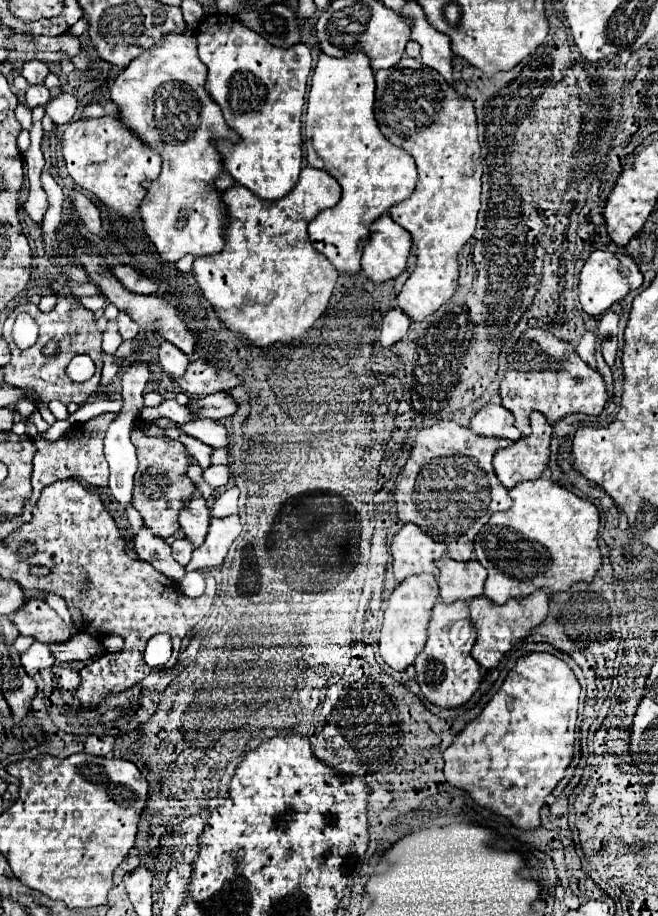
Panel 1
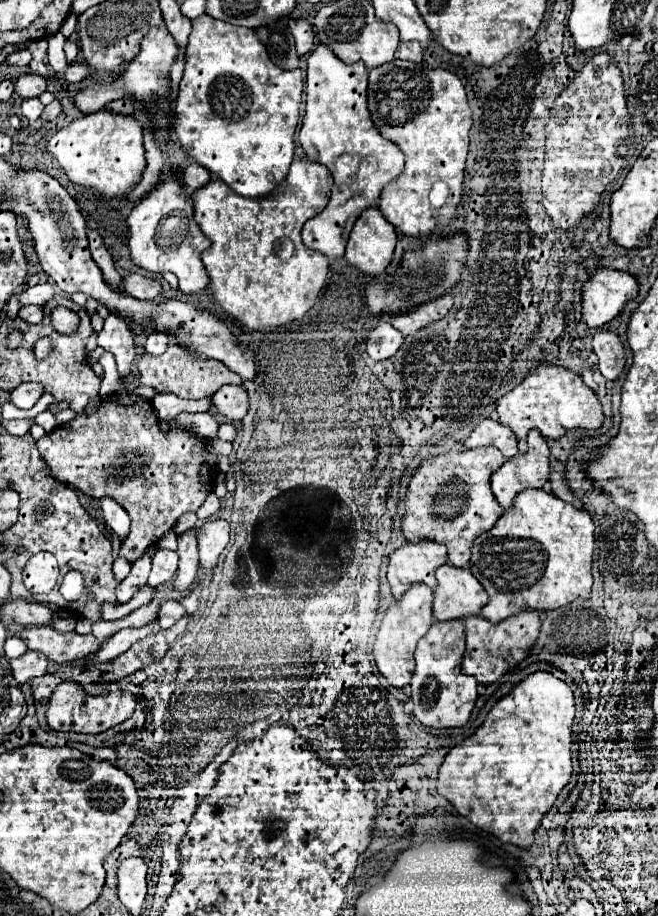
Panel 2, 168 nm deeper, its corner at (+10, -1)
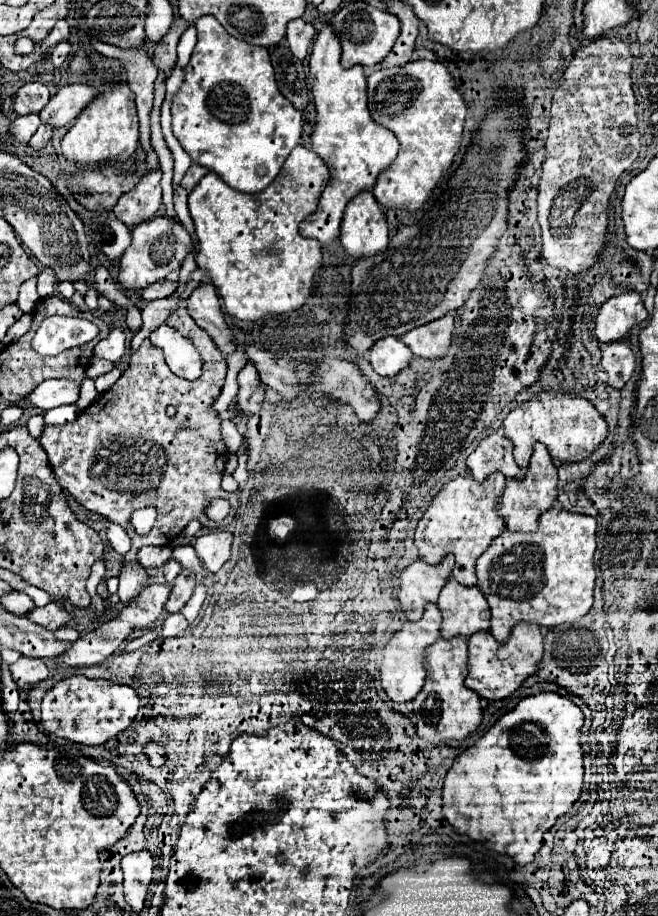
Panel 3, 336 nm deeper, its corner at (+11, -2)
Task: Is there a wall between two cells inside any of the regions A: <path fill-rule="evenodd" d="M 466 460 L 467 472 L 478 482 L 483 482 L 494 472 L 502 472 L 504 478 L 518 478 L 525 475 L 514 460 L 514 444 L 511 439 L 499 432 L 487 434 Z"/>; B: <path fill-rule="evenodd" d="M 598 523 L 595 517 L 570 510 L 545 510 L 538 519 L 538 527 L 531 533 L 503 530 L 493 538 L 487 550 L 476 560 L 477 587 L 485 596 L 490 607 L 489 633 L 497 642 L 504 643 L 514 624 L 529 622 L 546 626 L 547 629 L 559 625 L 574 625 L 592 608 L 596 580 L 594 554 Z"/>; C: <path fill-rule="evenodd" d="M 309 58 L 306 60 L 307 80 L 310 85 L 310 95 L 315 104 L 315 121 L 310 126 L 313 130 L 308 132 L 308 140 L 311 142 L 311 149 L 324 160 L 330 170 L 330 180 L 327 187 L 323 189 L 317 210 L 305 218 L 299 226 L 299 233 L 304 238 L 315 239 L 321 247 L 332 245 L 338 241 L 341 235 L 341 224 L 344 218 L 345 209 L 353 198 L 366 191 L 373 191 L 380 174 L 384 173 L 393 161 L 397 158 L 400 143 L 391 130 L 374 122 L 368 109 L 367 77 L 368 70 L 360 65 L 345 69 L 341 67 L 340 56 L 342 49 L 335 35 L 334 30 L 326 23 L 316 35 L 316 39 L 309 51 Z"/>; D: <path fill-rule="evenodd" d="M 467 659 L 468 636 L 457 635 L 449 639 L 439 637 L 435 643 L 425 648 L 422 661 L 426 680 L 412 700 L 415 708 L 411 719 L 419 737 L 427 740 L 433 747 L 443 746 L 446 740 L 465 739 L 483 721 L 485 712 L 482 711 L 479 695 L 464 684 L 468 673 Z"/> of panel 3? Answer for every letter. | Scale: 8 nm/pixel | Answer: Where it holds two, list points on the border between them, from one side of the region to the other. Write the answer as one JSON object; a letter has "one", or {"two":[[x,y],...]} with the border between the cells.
{"A":"one","B":"one","C":"one","D":"one"}

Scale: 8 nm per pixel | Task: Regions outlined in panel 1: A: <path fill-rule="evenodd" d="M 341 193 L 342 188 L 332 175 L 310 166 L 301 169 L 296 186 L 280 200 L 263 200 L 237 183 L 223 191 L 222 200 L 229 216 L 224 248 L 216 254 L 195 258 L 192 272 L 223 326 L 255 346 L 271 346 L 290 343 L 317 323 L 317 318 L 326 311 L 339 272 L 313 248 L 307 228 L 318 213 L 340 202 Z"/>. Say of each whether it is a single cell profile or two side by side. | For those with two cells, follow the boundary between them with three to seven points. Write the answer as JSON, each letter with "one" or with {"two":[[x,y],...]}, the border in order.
{"A":"one"}

